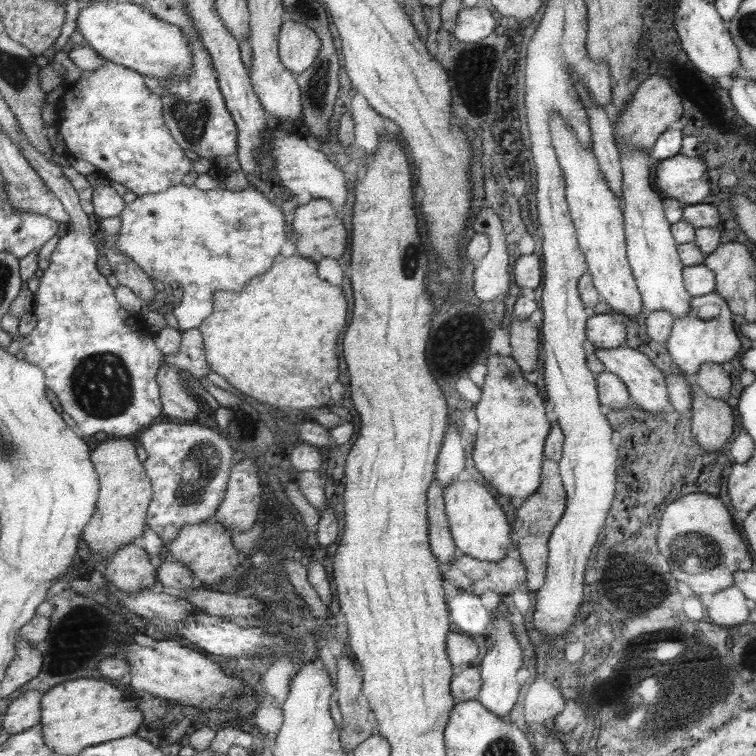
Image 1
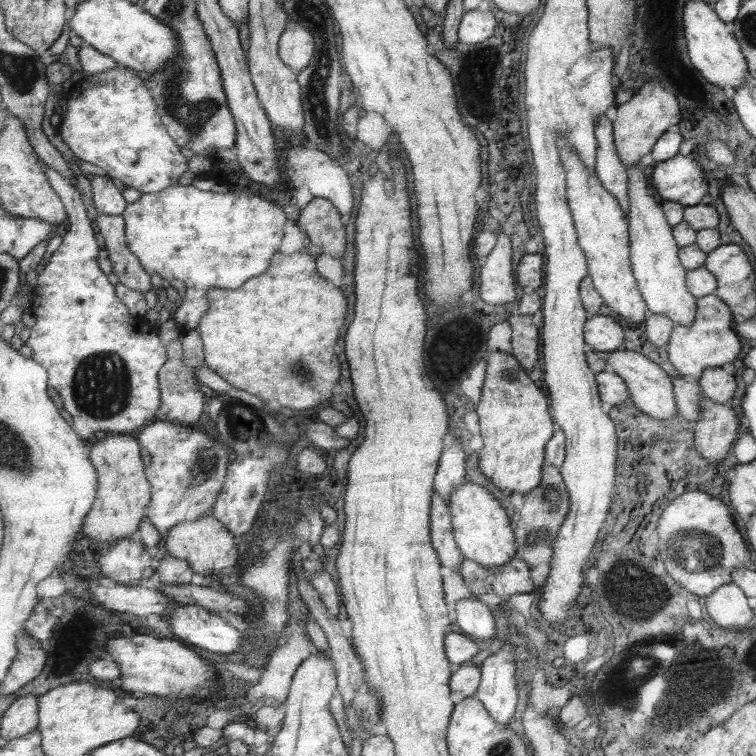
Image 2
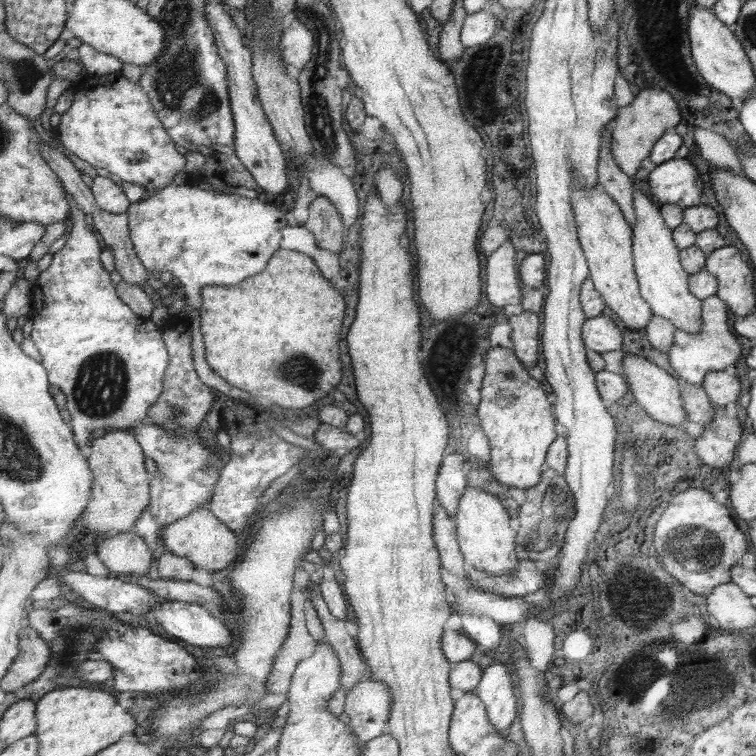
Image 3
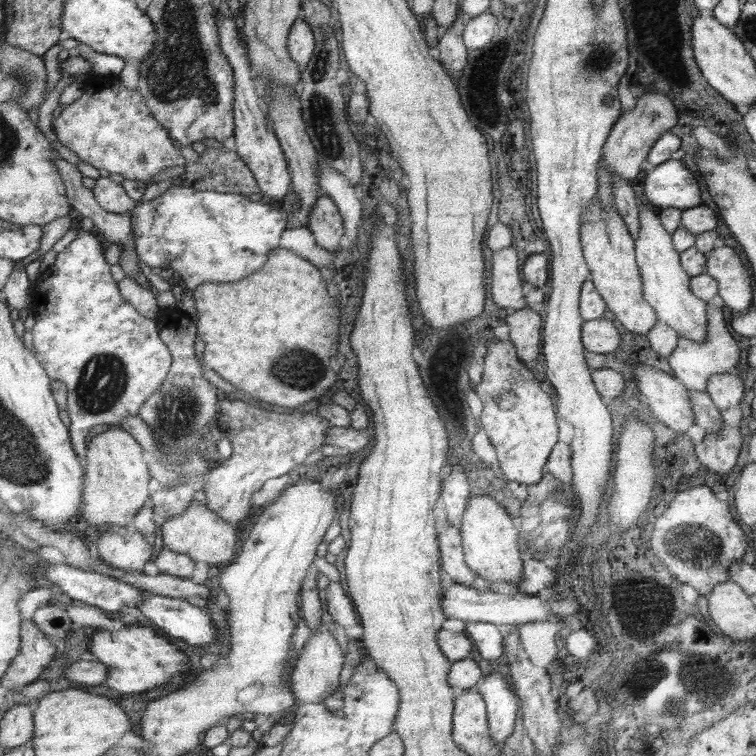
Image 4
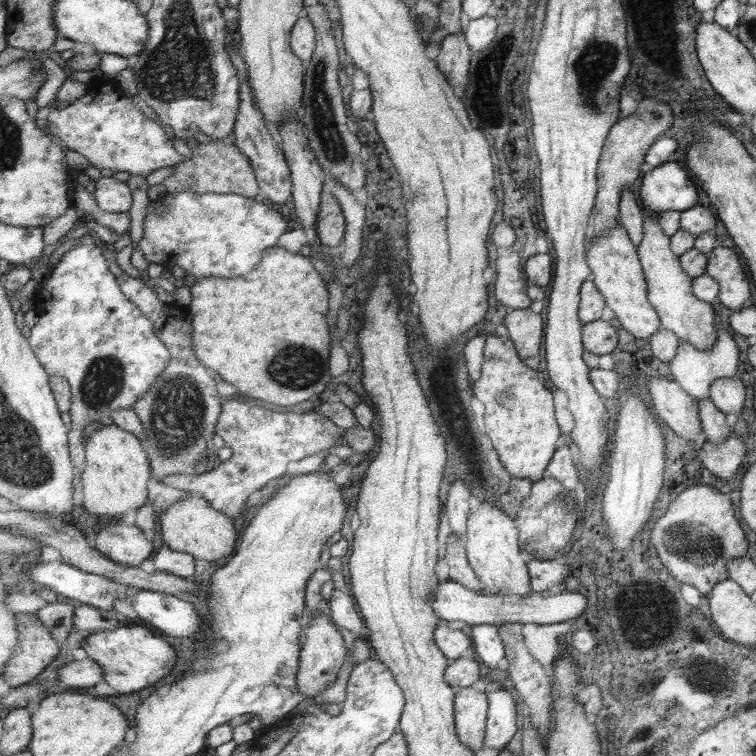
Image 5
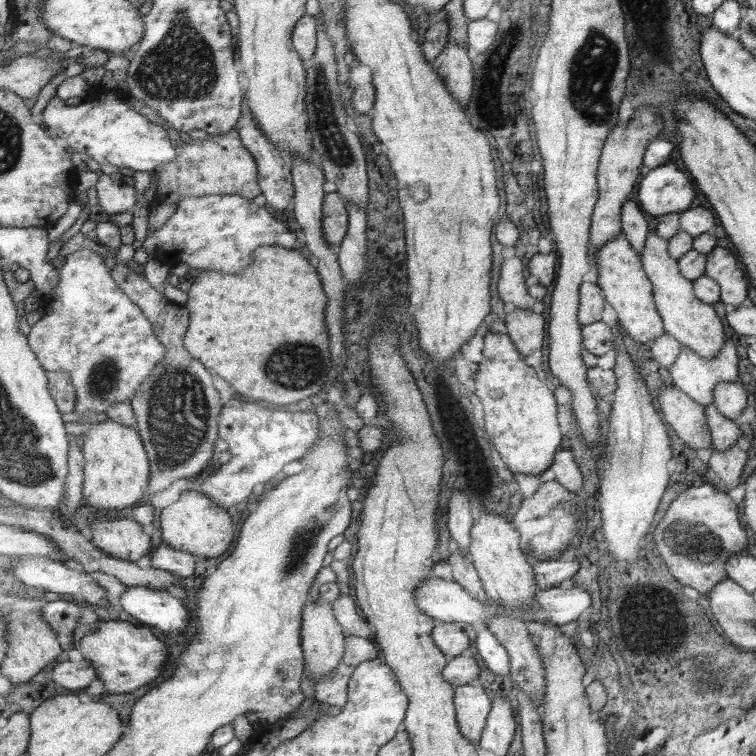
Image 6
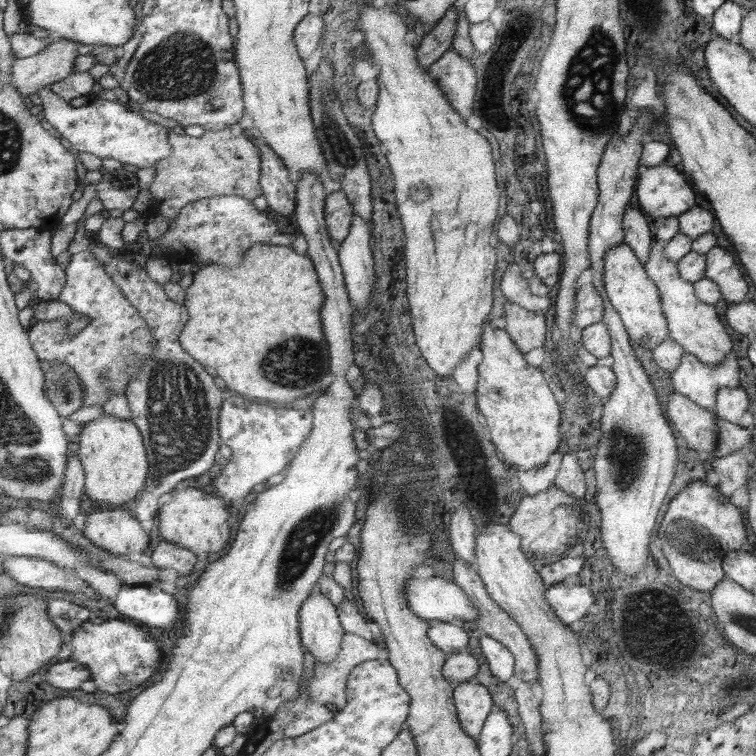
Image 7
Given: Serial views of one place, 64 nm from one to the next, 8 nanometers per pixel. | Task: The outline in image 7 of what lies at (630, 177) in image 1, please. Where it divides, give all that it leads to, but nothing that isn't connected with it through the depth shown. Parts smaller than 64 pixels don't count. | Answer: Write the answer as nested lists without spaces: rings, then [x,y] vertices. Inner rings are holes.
[[[653,238],[649,258],[647,258],[647,262],[643,266],[645,266],[647,276],[659,288],[661,308],[663,308],[663,314],[667,318],[667,330],[671,330],[669,340],[679,344],[683,348],[683,352],[687,352],[691,356],[697,356],[697,360],[707,364],[707,366],[723,364],[723,360],[727,360],[727,352],[731,350],[731,338],[725,334],[725,326],[719,322],[713,306],[709,306],[707,302],[701,302],[695,296],[693,284],[679,276],[677,264],[667,260],[667,256],[663,252],[663,246],[665,246],[663,242]]]

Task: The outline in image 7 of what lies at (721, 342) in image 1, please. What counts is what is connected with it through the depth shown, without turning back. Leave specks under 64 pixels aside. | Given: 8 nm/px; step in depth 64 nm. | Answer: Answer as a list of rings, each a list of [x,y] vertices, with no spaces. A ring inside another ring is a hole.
[[[685,352],[679,360],[679,366],[671,372],[671,382],[675,392],[687,396],[687,400],[695,402],[699,408],[715,412],[717,390],[739,388],[737,372],[733,352],[727,356],[727,360],[723,360],[723,364],[717,366],[707,366],[699,362],[697,356]]]

